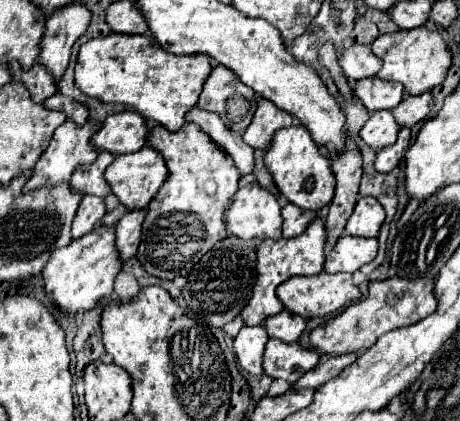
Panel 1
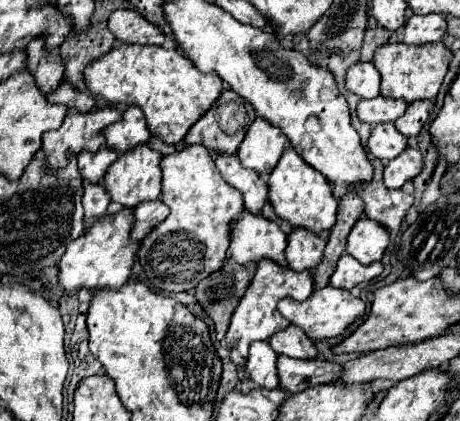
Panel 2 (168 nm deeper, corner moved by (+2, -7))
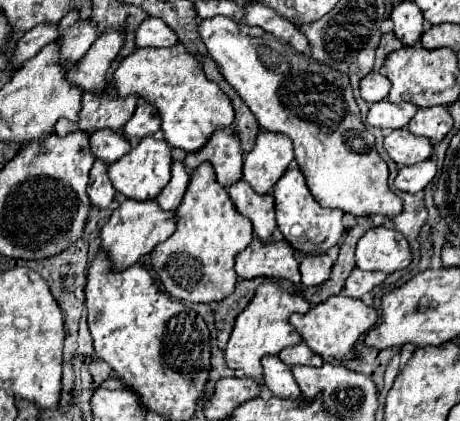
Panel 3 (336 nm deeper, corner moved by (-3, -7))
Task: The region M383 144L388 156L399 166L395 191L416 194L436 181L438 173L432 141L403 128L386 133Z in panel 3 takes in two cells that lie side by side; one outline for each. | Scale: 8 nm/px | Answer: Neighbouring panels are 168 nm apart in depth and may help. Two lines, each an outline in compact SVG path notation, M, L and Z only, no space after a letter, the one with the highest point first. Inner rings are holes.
M407 128L391 130L383 141L388 156L401 167L415 166L433 158L434 144L424 136L409 133Z
M434 158L415 166L405 166L398 170L396 180L394 180L395 191L416 194L425 191L427 186L436 181L438 176L437 166Z

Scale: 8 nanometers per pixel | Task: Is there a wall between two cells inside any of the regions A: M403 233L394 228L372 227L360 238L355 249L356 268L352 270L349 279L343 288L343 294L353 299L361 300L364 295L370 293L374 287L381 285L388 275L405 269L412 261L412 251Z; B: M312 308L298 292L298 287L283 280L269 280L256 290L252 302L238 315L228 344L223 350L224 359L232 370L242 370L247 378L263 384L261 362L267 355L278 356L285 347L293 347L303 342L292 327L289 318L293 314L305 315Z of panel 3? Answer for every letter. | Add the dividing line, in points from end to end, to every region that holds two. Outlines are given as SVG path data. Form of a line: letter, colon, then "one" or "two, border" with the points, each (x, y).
A: two, border (356, 268), (358, 267), (366, 271), (380, 270), (386, 276)
B: one

